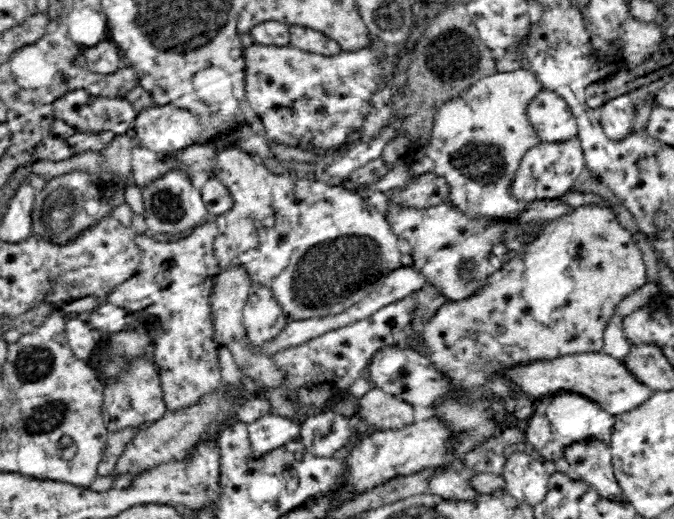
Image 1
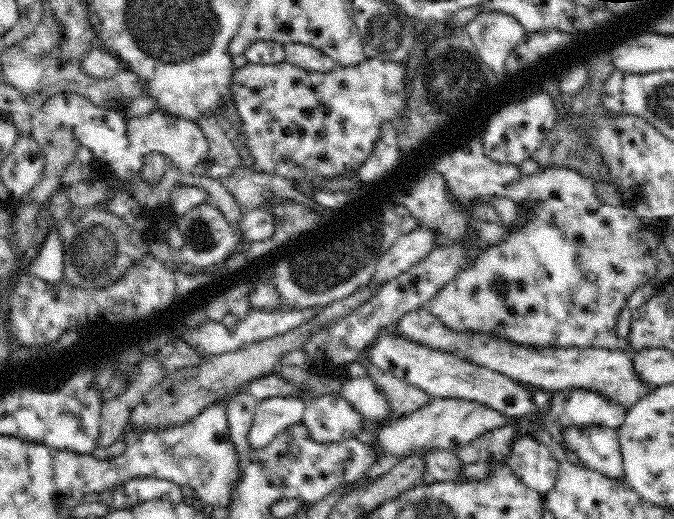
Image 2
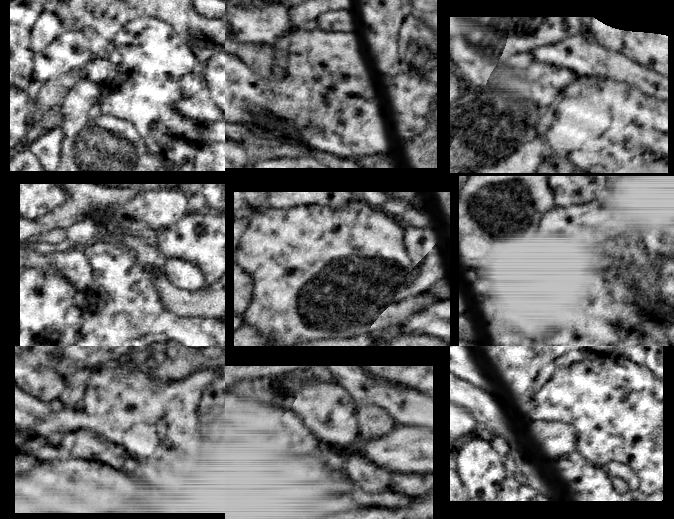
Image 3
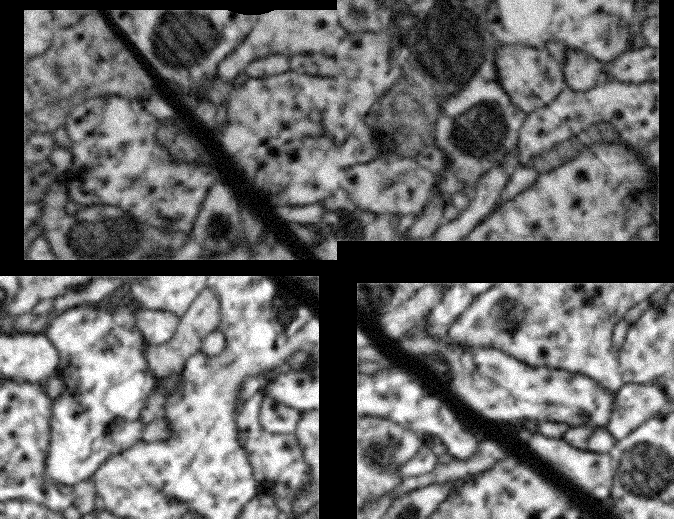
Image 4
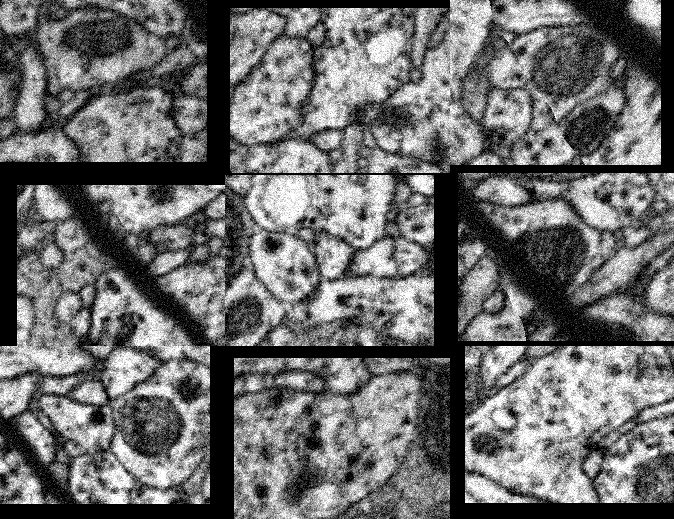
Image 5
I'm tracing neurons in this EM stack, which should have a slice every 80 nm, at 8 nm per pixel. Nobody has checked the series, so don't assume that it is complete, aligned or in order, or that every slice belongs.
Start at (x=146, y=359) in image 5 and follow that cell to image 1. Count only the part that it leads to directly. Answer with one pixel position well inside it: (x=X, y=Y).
(x=647, y=361)

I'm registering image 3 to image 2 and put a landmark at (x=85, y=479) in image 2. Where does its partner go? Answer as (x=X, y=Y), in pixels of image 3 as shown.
(x=36, y=423)

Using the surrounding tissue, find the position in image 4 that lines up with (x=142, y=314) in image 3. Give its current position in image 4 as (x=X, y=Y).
(x=121, y=381)

